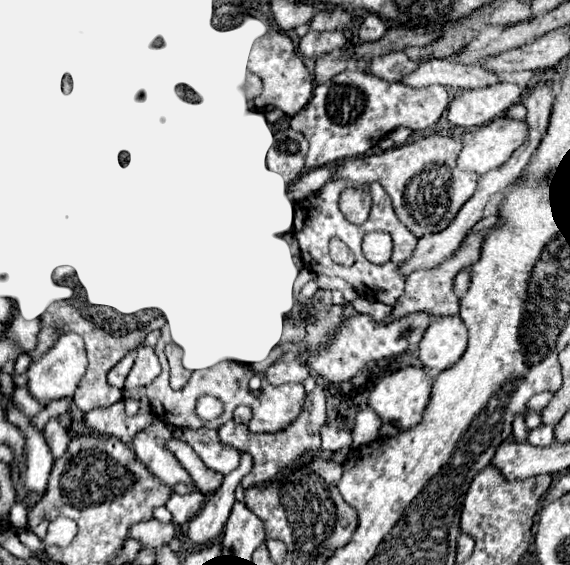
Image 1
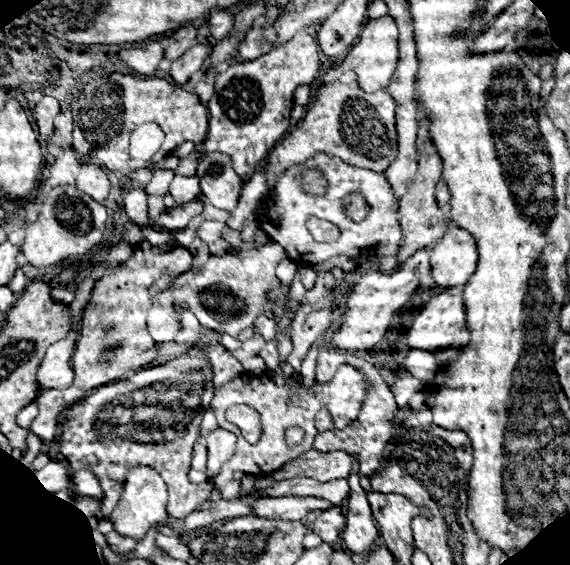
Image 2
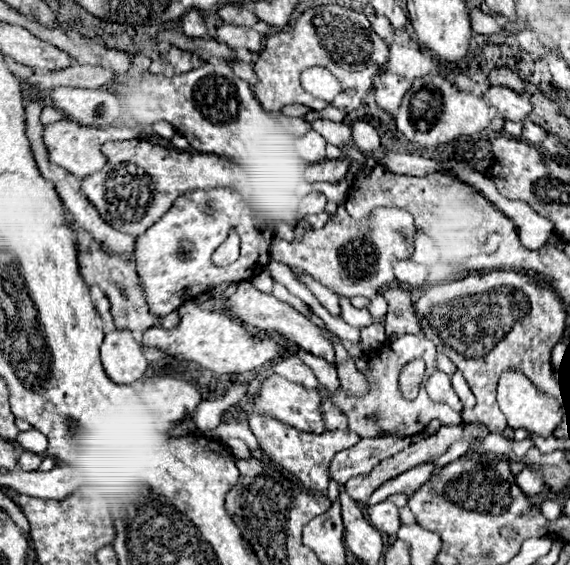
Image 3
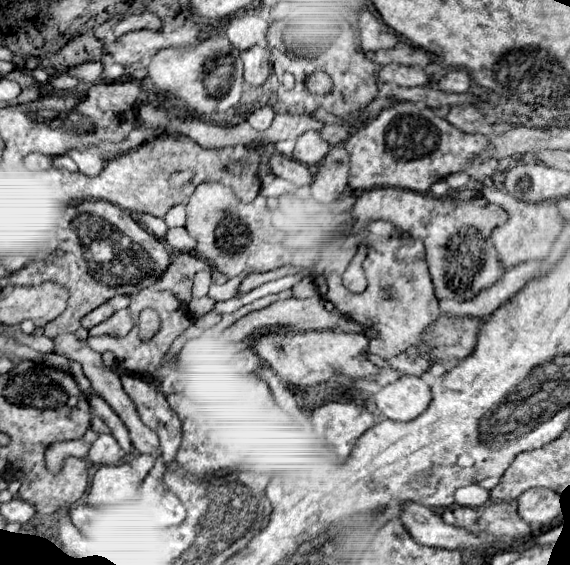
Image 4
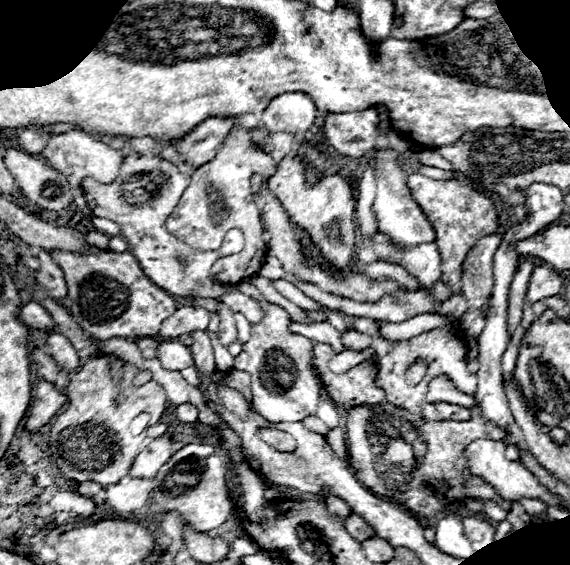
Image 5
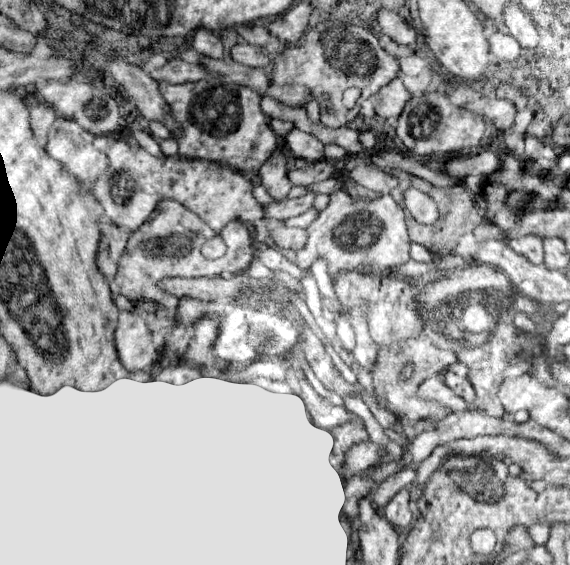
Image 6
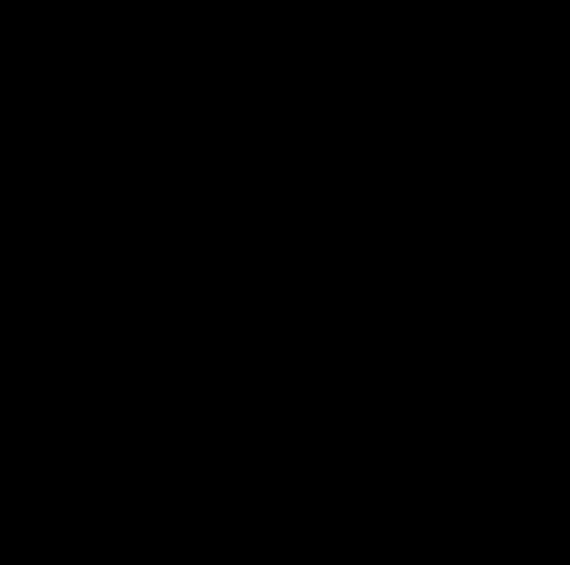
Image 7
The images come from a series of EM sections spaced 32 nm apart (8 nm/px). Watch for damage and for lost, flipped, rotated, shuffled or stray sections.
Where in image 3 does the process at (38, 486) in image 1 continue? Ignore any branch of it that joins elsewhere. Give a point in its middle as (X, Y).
(531, 482)

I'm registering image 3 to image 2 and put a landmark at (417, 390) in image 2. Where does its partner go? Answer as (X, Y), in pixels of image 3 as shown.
(228, 437)

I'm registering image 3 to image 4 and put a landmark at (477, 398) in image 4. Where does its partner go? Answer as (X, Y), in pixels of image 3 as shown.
(60, 328)

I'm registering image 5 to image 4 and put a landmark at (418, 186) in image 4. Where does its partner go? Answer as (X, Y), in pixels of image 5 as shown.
(132, 261)

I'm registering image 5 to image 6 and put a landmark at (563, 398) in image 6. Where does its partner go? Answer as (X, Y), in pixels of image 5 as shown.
(512, 498)

